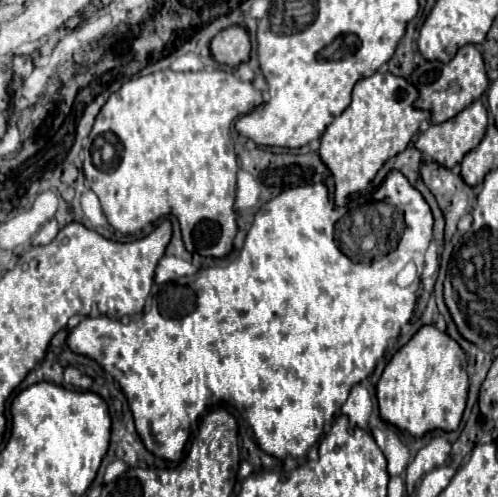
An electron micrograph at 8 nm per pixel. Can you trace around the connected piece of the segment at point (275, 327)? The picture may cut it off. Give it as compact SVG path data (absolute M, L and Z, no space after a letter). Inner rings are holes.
M390 171L388 177L386 176L386 181L383 182L382 189L380 187L373 198L375 201L372 201L372 203L366 203L366 205L356 207L356 209L348 209L346 213L343 211L342 217L330 220L330 213L334 211L334 207L332 207L332 203L328 199L328 191L326 191L326 187L322 183L286 189L280 195L276 195L274 199L266 201L260 207L260 211L256 211L254 223L252 223L252 227L250 227L250 231L246 235L244 247L240 249L238 257L232 259L226 267L200 269L200 271L196 271L196 275L192 279L186 277L186 279L180 279L176 283L160 285L158 291L154 293L150 311L146 311L140 319L132 319L128 323L122 323L120 320L113 320L105 315L84 317L68 333L66 343L68 343L68 347L74 353L80 353L80 355L86 355L86 357L98 361L120 383L120 387L122 387L122 391L124 391L124 395L128 399L128 405L132 409L136 431L138 431L144 447L150 453L154 453L156 457L162 457L162 459L168 459L168 461L180 461L194 427L198 425L200 417L212 407L210 401L224 401L224 403L234 405L238 411L242 411L246 415L246 419L248 419L248 423L250 423L250 427L252 427L252 431L256 435L258 445L266 453L270 453L270 455L274 455L278 459L286 459L286 455L292 455L296 459L304 459L308 449L312 445L316 445L316 441L322 437L326 423L332 423L334 415L344 405L350 389L354 385L358 385L358 381L366 379L374 371L376 361L384 355L384 351L388 347L388 341L400 335L400 327L406 321L410 321L414 305L416 305L416 287L418 285L412 283L410 287L398 287L396 275L400 273L400 269L408 261L414 261L416 267L422 269L424 253L428 249L428 243L432 241L432 223L434 223L434 219L432 219L430 207L424 201L424 197L420 195L420 191L416 187L412 187L408 183L408 179L400 171ZM354 261L356 263L374 261L374 265L354 265Z

